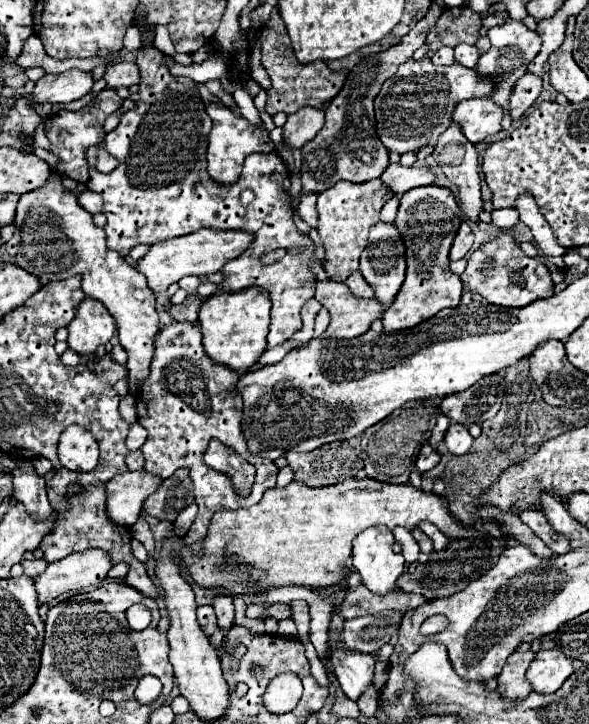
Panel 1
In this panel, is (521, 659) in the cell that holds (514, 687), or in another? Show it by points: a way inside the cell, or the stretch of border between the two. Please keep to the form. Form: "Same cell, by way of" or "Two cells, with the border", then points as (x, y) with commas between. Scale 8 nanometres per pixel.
Same cell, by way of (517, 673)

